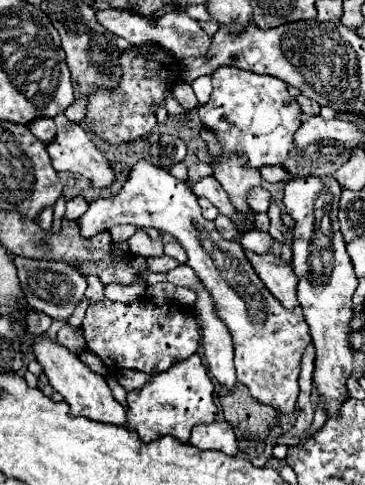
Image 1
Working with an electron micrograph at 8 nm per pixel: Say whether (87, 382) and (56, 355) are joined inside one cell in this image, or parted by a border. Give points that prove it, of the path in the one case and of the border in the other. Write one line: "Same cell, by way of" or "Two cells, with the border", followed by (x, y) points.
Same cell, by way of (85, 383)

